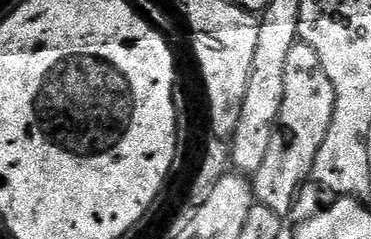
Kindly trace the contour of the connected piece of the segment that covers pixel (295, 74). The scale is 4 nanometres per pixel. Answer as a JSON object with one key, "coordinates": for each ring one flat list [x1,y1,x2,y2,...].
{"coordinates":[[298,40,286,59,286,84,282,91,278,133,274,140,270,140,262,168,258,168,250,178,252,196,257,203,281,216,288,216,300,194,300,185,312,177,318,148,322,148,326,132,330,132,330,120,334,120,334,84,330,84,330,76,326,76,318,52,314,52,310,44]]}

